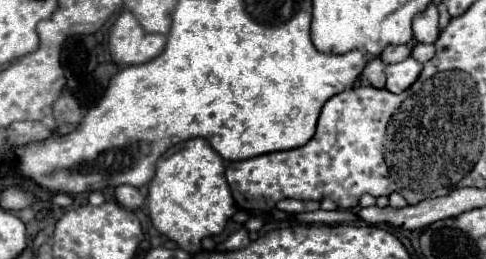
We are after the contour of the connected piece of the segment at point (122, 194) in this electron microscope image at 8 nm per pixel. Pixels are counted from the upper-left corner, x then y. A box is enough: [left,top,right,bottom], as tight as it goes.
[114,184,144,210]

